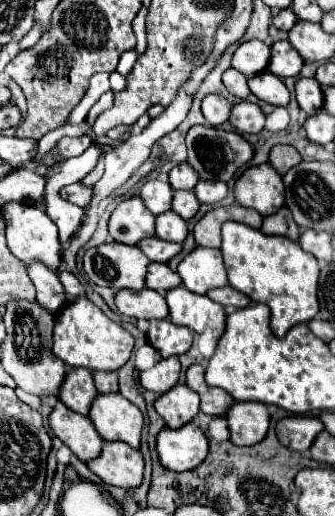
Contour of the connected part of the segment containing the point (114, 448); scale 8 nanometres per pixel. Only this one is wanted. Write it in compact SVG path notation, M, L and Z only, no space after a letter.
M103 442L101 454L87 460L87 468L107 484L135 488L141 484L143 458L139 450L129 448L125 442Z

